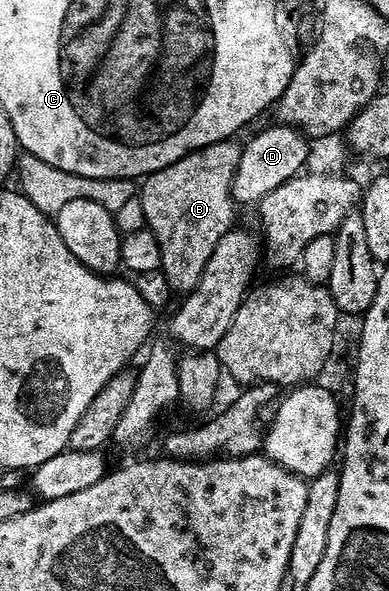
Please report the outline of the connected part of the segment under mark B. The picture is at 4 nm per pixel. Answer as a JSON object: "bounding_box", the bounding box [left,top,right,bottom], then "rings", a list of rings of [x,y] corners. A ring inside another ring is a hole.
{"bounding_box":[139,139,240,293],"rings":[[[223,139],[182,156],[166,165],[166,169],[143,176],[139,184],[140,211],[160,250],[159,274],[179,293],[193,291],[200,284],[202,269],[206,269],[214,245],[222,241],[227,231],[233,230],[232,218],[237,208],[232,197],[232,182],[238,169],[240,149],[239,142]]]}

